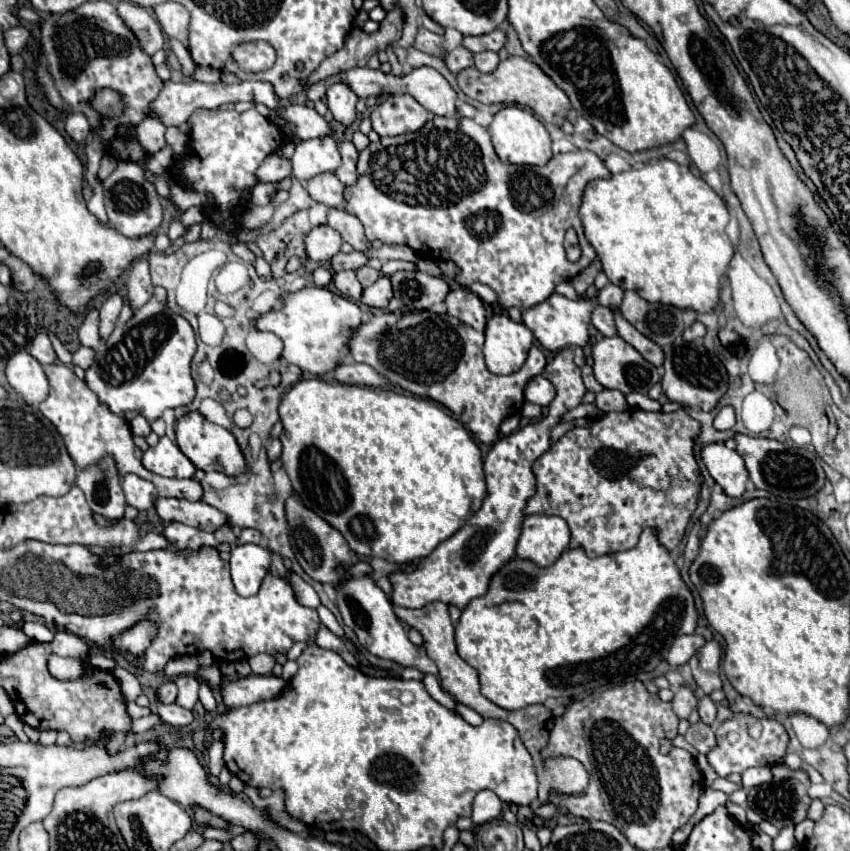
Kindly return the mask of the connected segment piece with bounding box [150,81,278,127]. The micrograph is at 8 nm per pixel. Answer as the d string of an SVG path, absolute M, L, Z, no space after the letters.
M166 81L160 95L152 101L150 105L150 117L162 121L166 127L168 125L182 125L186 123L186 119L196 111L196 109L218 109L220 105L226 103L236 103L236 101L256 101L256 103L264 103L270 109L274 109L278 105L278 97L272 89L270 83L260 83L260 81L242 81L236 85L226 85L222 81L218 83L200 83L200 81L190 81L190 83L172 83Z

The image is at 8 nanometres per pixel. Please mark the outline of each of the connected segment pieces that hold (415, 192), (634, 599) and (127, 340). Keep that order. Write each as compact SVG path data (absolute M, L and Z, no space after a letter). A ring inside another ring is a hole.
M434 117L422 131L412 133L408 139L410 141L400 147L386 149L380 143L370 143L360 151L360 179L348 191L346 211L364 223L370 241L380 239L388 245L408 245L430 261L452 259L460 267L460 273L456 273L460 287L470 287L474 281L480 281L498 293L504 309L530 309L546 301L558 283L572 281L596 259L596 251L586 241L578 215L582 191L588 181L598 177L608 179L612 175L596 153L558 153L544 167L510 165L498 159L488 129L466 117ZM568 227L576 229L582 247L582 257L576 263L570 263L564 251L564 233Z
M646 527L640 535L640 541L634 549L628 551L618 551L612 555L602 555L602 557L588 557L584 553L584 549L566 549L552 565L548 567L538 567L534 561L530 559L518 559L512 557L508 563L504 563L490 579L490 587L486 591L486 595L472 599L464 609L462 615L456 623L456 645L458 645L458 655L472 665L478 675L480 675L480 687L482 687L482 695L488 697L492 703L496 703L502 709L524 709L528 705L534 703L544 703L546 699L558 699L558 697L582 697L588 691L594 691L598 687L610 687L610 685L618 685L618 683L626 683L632 681L636 675L640 673L652 673L658 663L662 659L668 657L668 649L672 647L672 641L678 635L686 635L686 633L694 633L698 623L698 611L694 605L694 595L688 589L688 585L682 581L680 577L680 569L674 561L674 557L670 555L670 551L660 543L658 539L658 529Z
M162 287L154 289L152 301L148 301L148 305L138 309L132 319L118 325L118 329L106 341L106 349L108 351L100 353L100 363L96 359L96 363L86 371L86 385L100 397L102 403L106 403L110 407L112 413L126 415L128 411L138 411L148 421L154 421L154 419L162 417L164 409L168 409L168 407L176 409L182 405L190 405L194 401L196 385L194 385L192 371L190 371L190 361L196 353L194 329L190 327L190 323L184 317L178 317L168 307L166 291Z

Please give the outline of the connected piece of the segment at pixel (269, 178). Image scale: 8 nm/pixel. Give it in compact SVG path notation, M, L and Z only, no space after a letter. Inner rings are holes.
M274 153L260 165L256 177L258 177L258 183L274 183L274 181L282 181L290 173L292 173L290 159Z

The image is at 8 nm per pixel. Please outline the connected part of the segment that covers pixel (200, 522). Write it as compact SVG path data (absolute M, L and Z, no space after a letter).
M158 499L156 511L164 523L180 521L184 525L196 527L200 531L216 531L228 523L224 513L214 509L204 501L188 501L188 499Z

